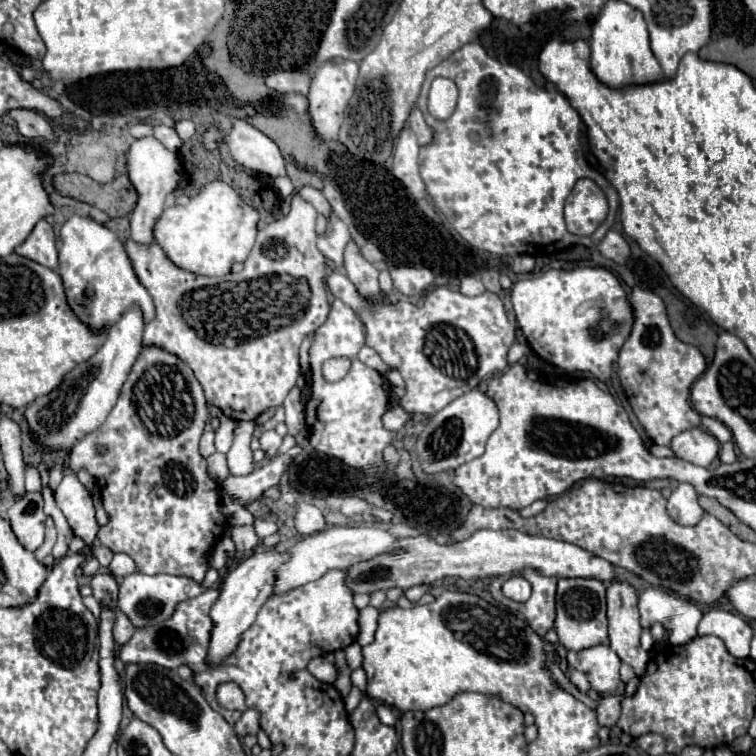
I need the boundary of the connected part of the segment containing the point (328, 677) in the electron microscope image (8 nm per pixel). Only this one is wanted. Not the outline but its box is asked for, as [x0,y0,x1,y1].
[306,658,336,684]

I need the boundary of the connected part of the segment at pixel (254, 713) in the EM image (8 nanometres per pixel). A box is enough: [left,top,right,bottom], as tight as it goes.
[234,708,260,736]

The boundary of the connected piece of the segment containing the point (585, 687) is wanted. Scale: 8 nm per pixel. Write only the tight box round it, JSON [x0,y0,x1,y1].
[570,670,590,692]

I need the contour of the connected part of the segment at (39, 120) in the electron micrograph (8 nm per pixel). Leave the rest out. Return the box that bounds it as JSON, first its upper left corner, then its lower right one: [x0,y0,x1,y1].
[6,108,54,138]

